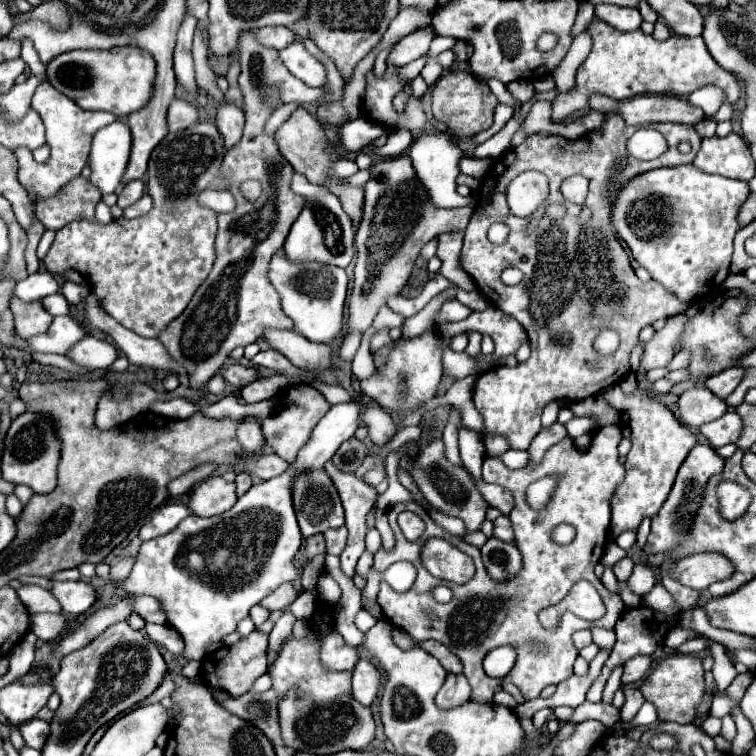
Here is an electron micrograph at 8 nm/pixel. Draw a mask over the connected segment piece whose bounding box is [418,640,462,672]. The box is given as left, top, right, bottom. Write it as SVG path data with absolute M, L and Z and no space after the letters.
M426 640L426 642L420 642L418 646L422 646L428 654L432 654L448 672L462 672L460 658L448 646L444 646L436 640Z

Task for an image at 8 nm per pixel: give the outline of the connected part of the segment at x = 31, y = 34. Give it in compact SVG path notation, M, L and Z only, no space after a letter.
M78 16L70 18L70 26L66 30L52 28L52 24L48 24L44 20L26 20L26 22L16 24L8 36L16 38L16 40L22 40L24 36L28 36L34 42L34 48L38 50L42 64L48 64L54 56L58 56L62 52L70 52L70 50L78 50L78 48L102 48L102 50L108 50L108 48L114 48L114 46L130 46L132 44L130 36L124 30L114 30L114 32L98 30L98 28L94 28L94 24L90 24L86 20L80 20Z

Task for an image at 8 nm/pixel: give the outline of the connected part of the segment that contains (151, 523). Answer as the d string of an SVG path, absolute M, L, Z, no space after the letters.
M162 504L152 512L146 524L140 528L140 538L142 540L152 540L158 536L164 536L172 532L184 516L188 516L190 510L184 504Z

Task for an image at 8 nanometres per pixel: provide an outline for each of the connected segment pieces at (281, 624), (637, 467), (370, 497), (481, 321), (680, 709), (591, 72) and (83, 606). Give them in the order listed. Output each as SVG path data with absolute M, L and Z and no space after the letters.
M284 610L282 618L276 622L276 626L274 626L272 632L270 632L268 652L278 652L278 650L282 648L284 640L288 640L288 636L292 634L292 626L294 626L294 622L296 622L296 618L294 618L288 610Z
M610 386L602 392L602 396L610 406L620 410L622 434L632 442L632 450L626 456L626 478L618 486L612 500L610 534L616 538L624 530L638 528L644 518L654 518L658 514L672 488L680 464L696 444L696 436L686 426L682 426L666 406L644 392L626 396L620 386Z
M326 462L326 472L330 474L334 486L338 488L338 494L342 498L342 506L346 510L346 528L348 528L348 540L346 548L340 554L340 570L352 578L354 566L364 552L364 536L366 536L366 514L374 508L374 502L378 498L376 490L370 488L364 480L356 478L354 474L344 474L338 470L332 462Z
M488 306L482 312L472 312L466 320L446 324L446 334L454 336L456 332L476 330L482 334L490 334L494 340L494 352L482 356L482 364L498 364L502 358L516 352L520 342L526 338L526 330L518 324L518 320L510 318L496 306Z
M672 654L660 660L646 680L640 686L640 691L648 702L652 702L658 710L658 720L672 720L678 724L694 722L696 710L706 696L704 668L702 660L694 654Z
M596 16L588 30L592 36L592 50L584 64L578 68L576 86L566 94L558 94L552 102L552 120L560 122L570 118L574 112L586 112L590 108L592 94L604 94L614 100L626 100L640 94L674 94L688 96L702 86L718 86L724 90L724 102L734 104L740 96L740 86L734 74L726 72L716 64L704 46L702 36L686 38L672 34L668 40L658 42L652 36L634 32L616 32L608 24L602 24Z
M52 580L52 590L50 592L60 602L62 612L70 614L70 616L80 616L80 614L88 612L90 606L96 600L96 590L82 580L80 582Z

